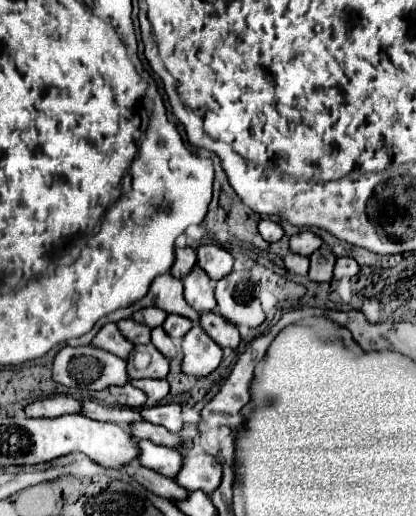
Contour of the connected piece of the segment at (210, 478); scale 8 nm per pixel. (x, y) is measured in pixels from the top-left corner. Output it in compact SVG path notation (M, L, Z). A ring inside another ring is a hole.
M206 453L200 455L186 455L182 459L182 469L178 471L178 477L174 481L182 485L188 491L204 491L212 493L222 479L222 465Z

